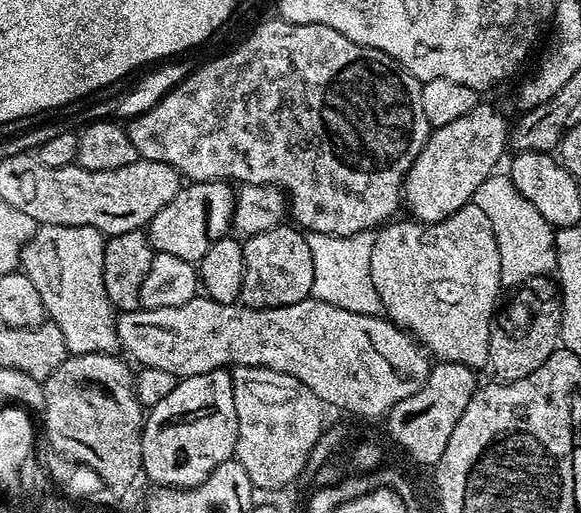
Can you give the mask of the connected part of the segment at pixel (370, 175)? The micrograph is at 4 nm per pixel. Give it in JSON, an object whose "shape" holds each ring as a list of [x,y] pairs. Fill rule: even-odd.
{"shape":[[[278,17],[267,19],[240,47],[232,49],[228,55],[219,55],[208,63],[194,68],[176,87],[148,111],[134,116],[126,124],[129,141],[137,149],[140,159],[161,161],[173,165],[179,170],[184,180],[193,183],[217,183],[234,181],[242,185],[276,184],[289,200],[289,215],[304,232],[329,233],[330,235],[352,235],[362,231],[370,231],[396,218],[395,210],[401,207],[403,197],[403,178],[409,173],[413,161],[417,161],[417,153],[425,145],[433,128],[425,121],[425,113],[421,109],[421,84],[400,65],[393,61],[381,49],[373,49],[369,45],[357,45],[357,41],[349,41],[337,29],[329,29],[329,25],[297,25]]]}

